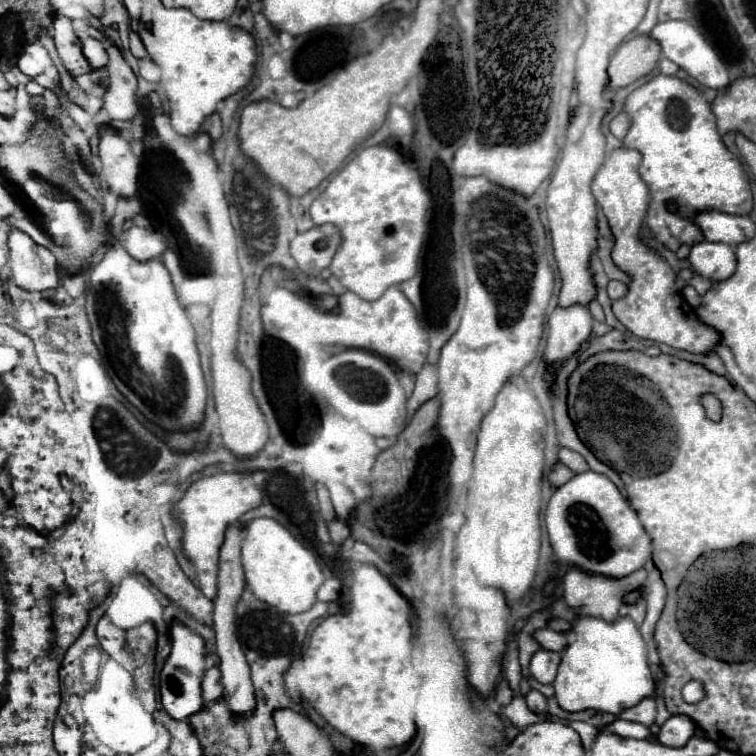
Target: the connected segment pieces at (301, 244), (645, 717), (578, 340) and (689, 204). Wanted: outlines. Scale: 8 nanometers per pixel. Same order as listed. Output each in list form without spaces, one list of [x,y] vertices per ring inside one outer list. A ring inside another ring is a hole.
[[[319,225],[299,233],[291,241],[291,255],[303,273],[319,275],[321,269],[331,265],[331,259],[341,243],[343,237],[335,225]]]
[[[643,699],[639,705],[635,705],[631,709],[625,709],[619,717],[627,719],[627,721],[633,721],[633,723],[641,723],[645,727],[651,727],[653,721],[655,721],[655,715],[657,715],[655,701],[653,699]]]
[[[573,305],[567,309],[557,307],[547,321],[547,347],[543,361],[547,363],[547,371],[543,375],[545,383],[551,387],[555,383],[555,371],[563,367],[563,363],[581,349],[591,335],[593,317],[589,309],[581,305]]]
[[[657,75],[653,77],[651,81],[647,81],[645,85],[641,85],[639,89],[635,89],[627,101],[625,101],[625,113],[631,117],[631,129],[627,133],[627,137],[623,139],[623,145],[625,147],[631,147],[631,149],[637,149],[641,155],[643,155],[643,161],[641,161],[641,177],[643,181],[647,183],[649,187],[649,195],[651,195],[651,201],[649,201],[649,209],[647,209],[647,215],[645,215],[645,225],[649,227],[649,231],[657,237],[657,241],[661,241],[667,249],[671,251],[677,251],[681,245],[695,245],[695,241],[705,241],[699,225],[695,225],[695,217],[699,213],[705,213],[707,209],[715,209],[715,211],[721,211],[721,213],[731,213],[731,215],[749,215],[751,209],[753,209],[753,195],[749,191],[749,183],[747,183],[747,177],[745,177],[745,171],[739,163],[739,159],[725,147],[719,131],[717,131],[717,125],[715,125],[715,115],[711,113],[711,105],[707,103],[707,99],[695,89],[691,87],[689,83],[677,79],[677,77],[669,77],[669,75]],[[669,205],[675,207],[675,211],[669,209]]]

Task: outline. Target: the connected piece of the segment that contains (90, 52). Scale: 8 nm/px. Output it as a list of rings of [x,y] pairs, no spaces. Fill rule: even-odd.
[[[87,37],[87,39],[81,39],[81,45],[83,45],[83,55],[87,57],[87,61],[93,69],[107,65],[107,51],[101,45],[101,41]]]

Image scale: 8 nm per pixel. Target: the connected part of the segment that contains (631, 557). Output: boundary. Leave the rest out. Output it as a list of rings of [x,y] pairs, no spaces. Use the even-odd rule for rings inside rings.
[[[595,471],[575,475],[553,493],[545,509],[545,525],[557,559],[593,573],[627,577],[651,557],[651,539],[637,513],[629,507],[617,485]]]

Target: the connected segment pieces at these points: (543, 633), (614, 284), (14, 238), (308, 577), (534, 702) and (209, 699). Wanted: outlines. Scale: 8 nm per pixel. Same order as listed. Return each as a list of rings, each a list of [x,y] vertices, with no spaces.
[[[539,629],[539,631],[535,631],[535,639],[547,651],[563,651],[563,645],[567,645],[567,637],[563,633],[553,631],[553,629]]]
[[[609,281],[609,287],[607,287],[607,293],[609,293],[609,297],[615,301],[615,299],[619,299],[619,297],[625,297],[627,295],[627,285],[625,283],[621,283],[621,281]]]
[[[11,229],[9,249],[13,279],[19,287],[27,291],[45,291],[59,285],[55,255],[47,247],[37,245],[27,233]]]
[[[255,519],[243,531],[243,569],[247,589],[253,595],[279,609],[281,613],[303,613],[317,601],[317,589],[325,581],[315,555],[305,549],[285,527],[273,519]]]
[[[529,691],[527,693],[527,705],[535,713],[547,713],[547,701],[539,691]]]
[[[211,667],[207,669],[205,677],[203,677],[203,683],[201,683],[201,689],[203,689],[203,699],[205,703],[213,703],[213,701],[219,701],[223,697],[223,683],[221,683],[221,671],[217,667]]]

